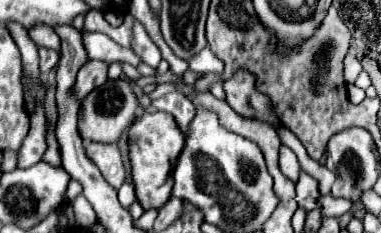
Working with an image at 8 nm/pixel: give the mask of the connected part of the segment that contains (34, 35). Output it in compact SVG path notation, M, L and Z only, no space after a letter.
M39 23L29 29L30 38L37 44L38 47L51 48L60 52L60 38L55 33L54 29L46 24Z

